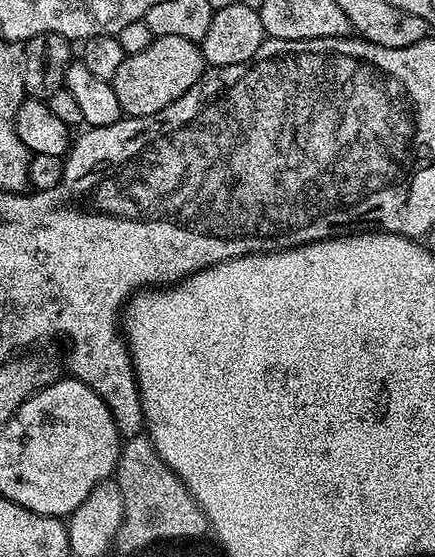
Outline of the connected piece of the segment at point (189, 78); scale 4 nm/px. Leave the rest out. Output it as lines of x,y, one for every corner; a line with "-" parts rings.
177,35
152,37
145,51
128,53
124,56
121,68
110,81
117,95
117,103
128,117
152,117
169,103
181,99
205,71
203,52
196,42
180,39

